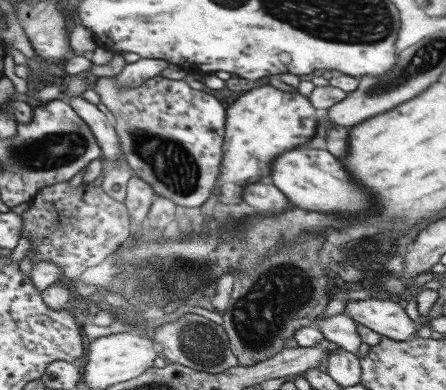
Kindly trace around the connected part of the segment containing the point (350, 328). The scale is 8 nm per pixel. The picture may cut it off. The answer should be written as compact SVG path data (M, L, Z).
M339 313L323 319L319 318L316 324L323 339L329 340L339 348L357 355L358 346L361 342L357 333L358 323L351 317Z

